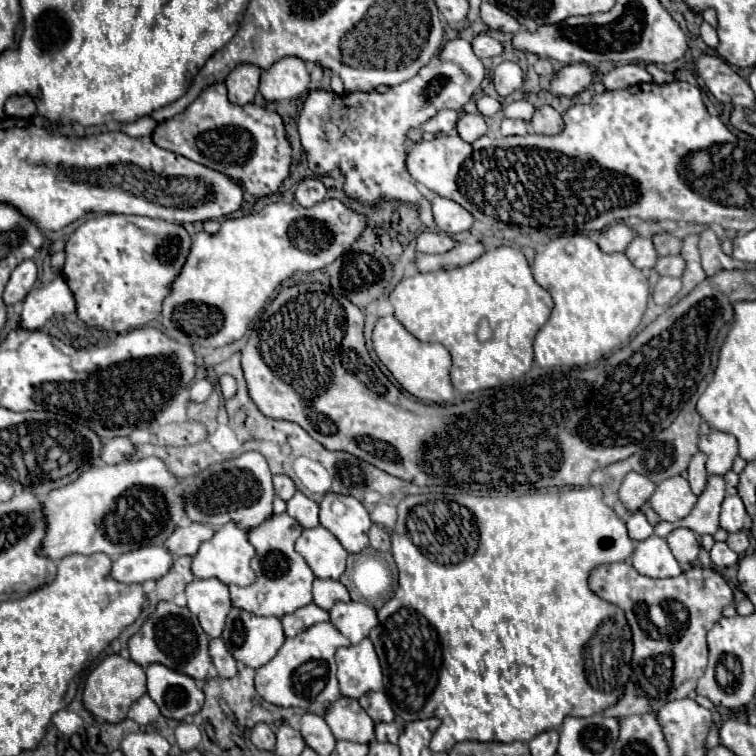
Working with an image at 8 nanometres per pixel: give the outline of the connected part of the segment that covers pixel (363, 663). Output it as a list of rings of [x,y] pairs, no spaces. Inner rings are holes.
[[[368,638],[360,644],[338,648],[336,664],[342,696],[360,698],[366,692],[382,690],[382,668]]]

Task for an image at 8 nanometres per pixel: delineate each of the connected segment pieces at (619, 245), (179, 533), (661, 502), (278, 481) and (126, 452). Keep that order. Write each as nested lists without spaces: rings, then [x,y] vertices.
[[[614,224],[598,234],[596,244],[602,252],[608,252],[608,254],[610,252],[624,252],[634,236],[636,236],[636,232],[632,228],[628,228],[626,224]]]
[[[192,522],[190,526],[178,526],[178,530],[174,530],[174,534],[164,542],[164,546],[174,556],[194,556],[200,544],[210,540],[212,536],[214,536],[214,528]]]
[[[674,476],[664,480],[650,498],[650,506],[660,516],[660,520],[676,522],[690,514],[696,504],[696,494],[690,490],[688,480],[682,476]]]
[[[274,476],[272,482],[274,482],[276,496],[280,496],[282,500],[290,500],[294,496],[296,488],[294,488],[294,482],[288,476]]]
[[[114,438],[114,440],[106,440],[100,458],[106,464],[118,464],[118,462],[126,462],[132,458],[132,454],[136,452],[136,446],[132,444],[130,438]]]

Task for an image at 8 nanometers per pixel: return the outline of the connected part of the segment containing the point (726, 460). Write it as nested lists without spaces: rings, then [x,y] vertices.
[[[712,430],[706,436],[700,436],[698,448],[708,458],[706,460],[708,474],[718,474],[718,476],[724,476],[732,468],[732,462],[738,454],[736,438],[732,434],[718,432],[718,430]]]

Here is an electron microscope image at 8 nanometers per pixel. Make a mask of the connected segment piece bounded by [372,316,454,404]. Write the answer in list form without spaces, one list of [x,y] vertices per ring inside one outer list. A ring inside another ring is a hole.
[[[384,316],[376,322],[372,332],[372,346],[380,362],[392,372],[396,382],[412,396],[424,402],[448,404],[454,400],[454,388],[450,384],[450,354],[442,344],[430,344],[416,340],[394,316]]]

